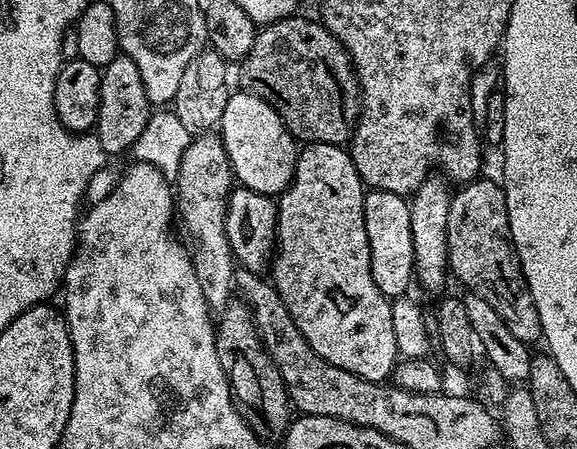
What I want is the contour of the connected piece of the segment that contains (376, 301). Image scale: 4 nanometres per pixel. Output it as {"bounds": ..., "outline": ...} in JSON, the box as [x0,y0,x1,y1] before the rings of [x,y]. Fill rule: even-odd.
{"bounds":[271,144,399,382],"outline":[[[309,144],[302,147],[297,153],[297,165],[293,171],[293,180],[289,187],[281,193],[276,201],[277,205],[277,247],[271,261],[271,283],[281,295],[281,301],[287,306],[295,326],[303,334],[303,338],[312,346],[317,356],[322,356],[327,363],[336,368],[347,370],[364,380],[385,382],[393,375],[393,367],[397,365],[399,353],[395,342],[394,327],[391,324],[390,301],[381,293],[379,286],[375,286],[375,278],[371,278],[371,258],[369,257],[369,243],[367,230],[363,222],[363,202],[366,189],[361,182],[361,175],[355,170],[353,157],[344,147],[335,144]]]}

